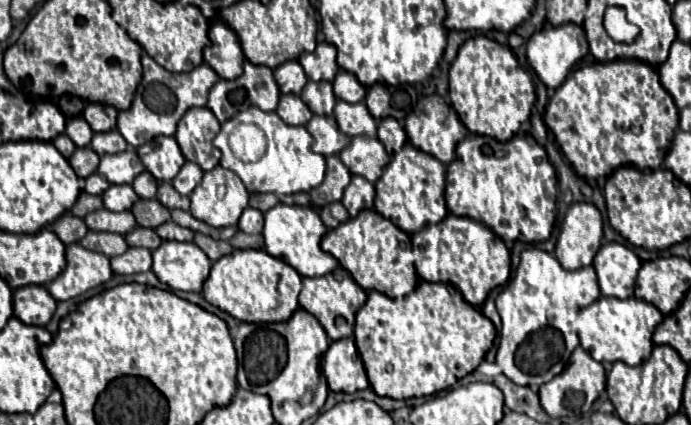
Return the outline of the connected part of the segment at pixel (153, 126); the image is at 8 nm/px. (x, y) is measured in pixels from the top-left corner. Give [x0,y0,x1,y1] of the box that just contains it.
[118,54,218,148]

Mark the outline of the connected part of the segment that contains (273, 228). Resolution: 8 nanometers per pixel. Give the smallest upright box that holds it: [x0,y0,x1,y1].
[264,204,338,276]

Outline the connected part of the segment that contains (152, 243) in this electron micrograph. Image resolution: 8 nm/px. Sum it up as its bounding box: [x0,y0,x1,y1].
[124,226,162,250]

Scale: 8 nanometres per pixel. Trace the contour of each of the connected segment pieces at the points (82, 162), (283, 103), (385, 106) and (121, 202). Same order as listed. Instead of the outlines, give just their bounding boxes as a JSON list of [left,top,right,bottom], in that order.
[[70,148,98,178],[276,94,312,126],[366,84,404,122],[102,184,138,212]]

